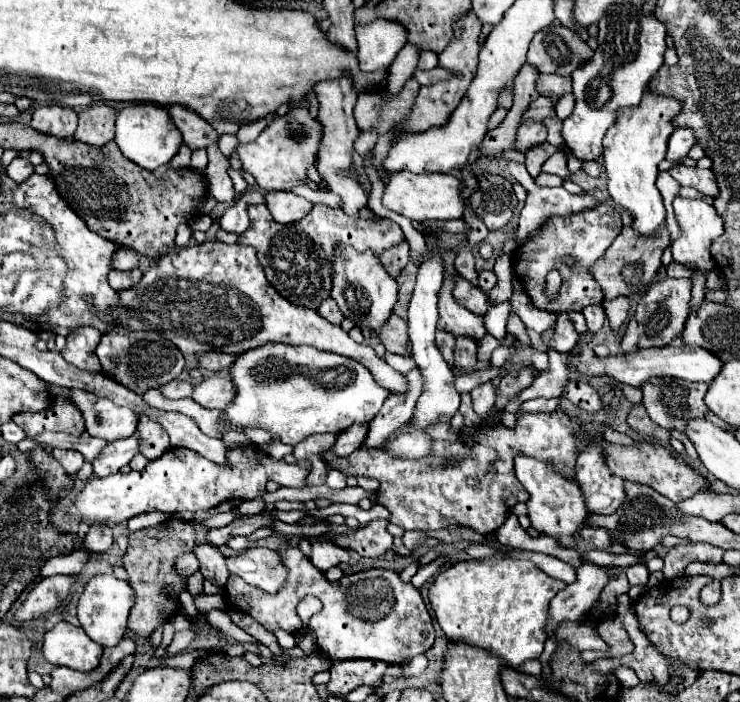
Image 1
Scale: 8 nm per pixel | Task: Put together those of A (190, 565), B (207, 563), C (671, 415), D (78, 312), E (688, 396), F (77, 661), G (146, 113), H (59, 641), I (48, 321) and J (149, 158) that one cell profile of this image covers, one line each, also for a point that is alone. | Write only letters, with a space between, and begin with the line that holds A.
A
B
C E
D I
F H
G J

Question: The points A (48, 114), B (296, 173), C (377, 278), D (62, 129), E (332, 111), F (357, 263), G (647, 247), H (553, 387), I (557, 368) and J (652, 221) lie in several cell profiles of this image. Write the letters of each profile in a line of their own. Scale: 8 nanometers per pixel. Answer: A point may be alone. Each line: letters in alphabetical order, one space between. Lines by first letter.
A D
B
C F
E
G
H I
J

